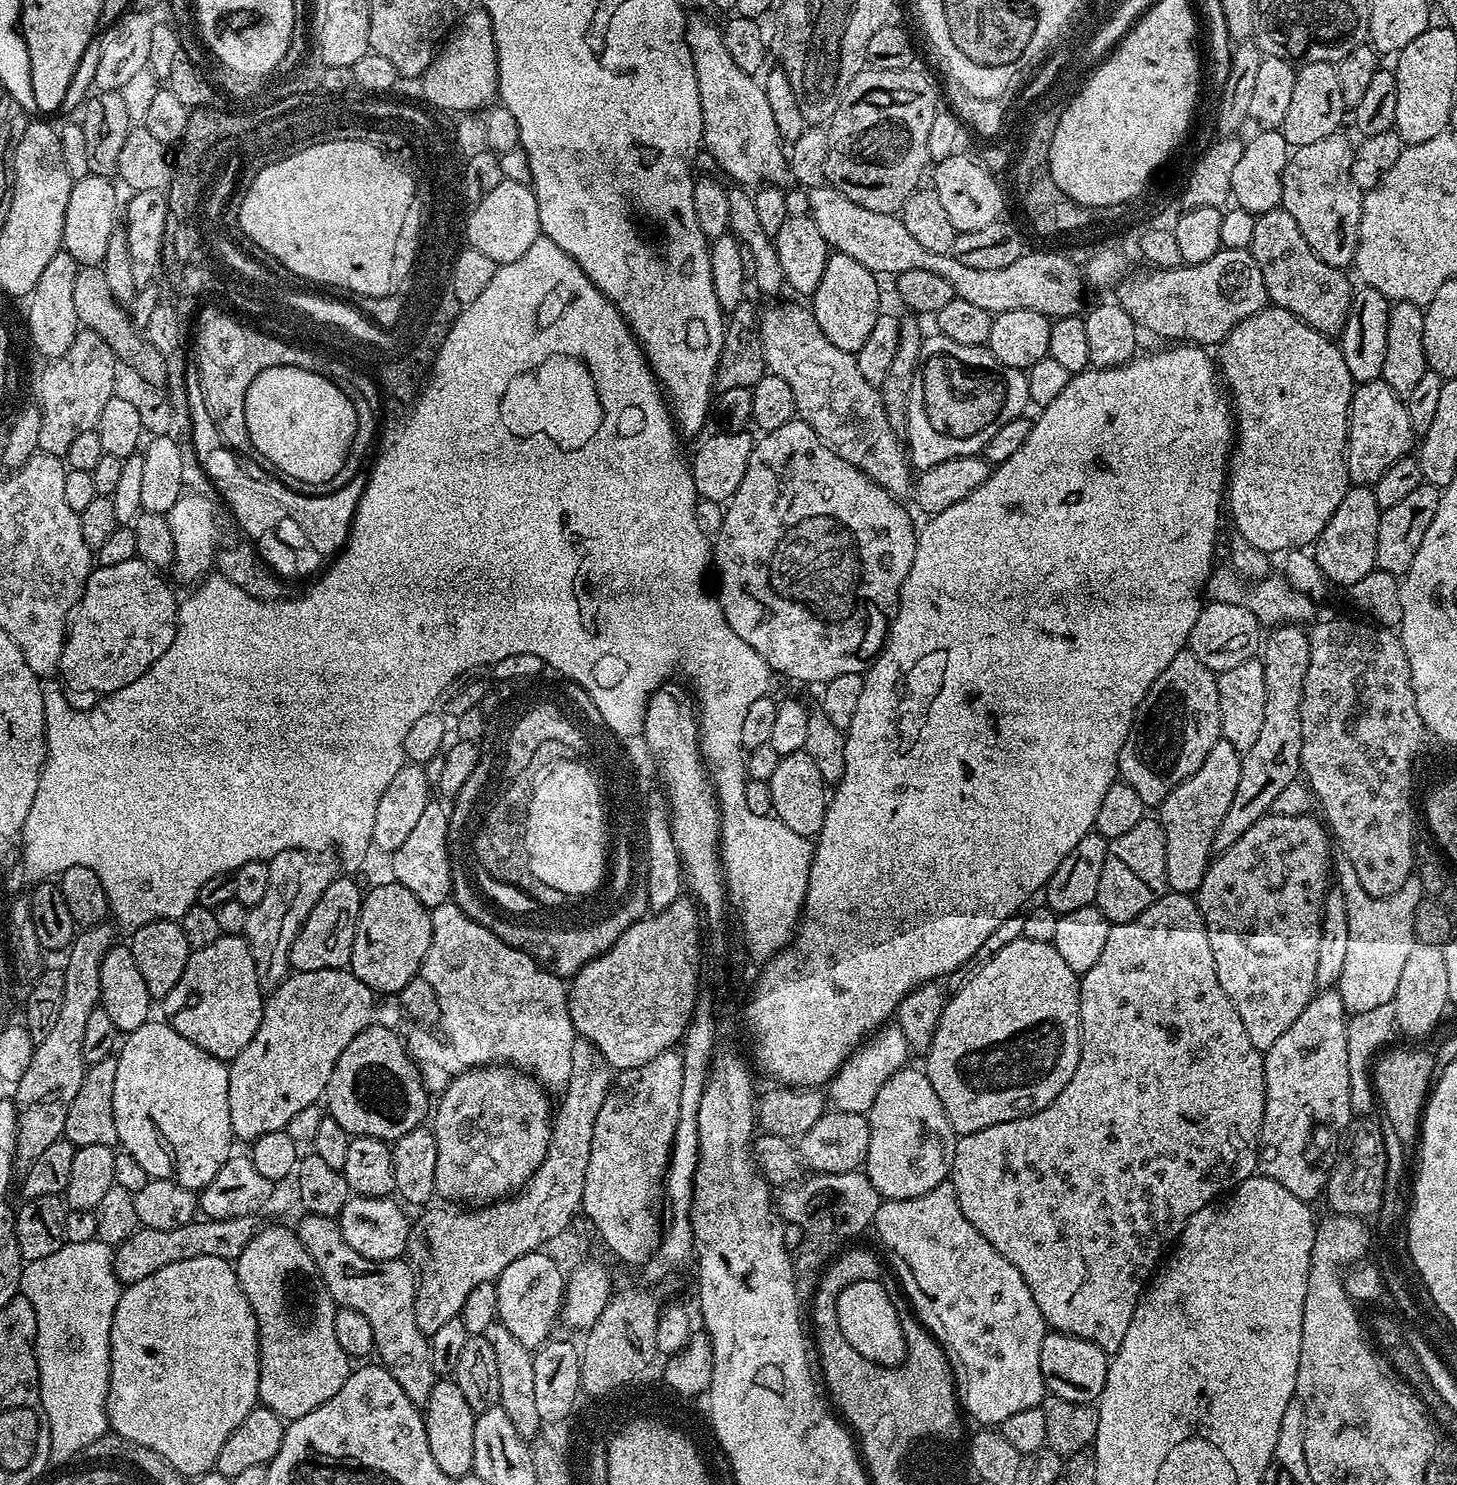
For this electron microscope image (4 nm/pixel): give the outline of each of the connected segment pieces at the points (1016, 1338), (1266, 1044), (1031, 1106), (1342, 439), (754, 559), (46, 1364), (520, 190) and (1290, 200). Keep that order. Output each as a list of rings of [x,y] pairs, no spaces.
[[[945,1182],[934,1186],[934,1190],[922,1194],[918,1198],[906,1198],[905,1200],[881,1199],[876,1211],[874,1232],[880,1235],[880,1244],[884,1247],[885,1252],[883,1252],[883,1255],[886,1260],[886,1255],[888,1255],[888,1260],[892,1263],[892,1268],[896,1271],[896,1276],[900,1279],[905,1294],[912,1299],[912,1304],[916,1307],[913,1308],[915,1315],[920,1317],[921,1324],[939,1340],[944,1352],[948,1355],[952,1375],[956,1378],[956,1394],[962,1401],[963,1411],[965,1413],[969,1412],[980,1423],[977,1425],[999,1426],[1003,1420],[1010,1418],[1010,1414],[1018,1414],[1022,1410],[1039,1408],[1043,1404],[1046,1395],[1044,1379],[1042,1378],[1042,1342],[1046,1335],[1046,1325],[1042,1314],[1038,1310],[1038,1302],[1034,1302],[1034,1294],[1030,1294],[1030,1286],[1026,1286],[1022,1274],[1018,1274],[1016,1267],[1010,1262],[1006,1262],[1006,1258],[1002,1258],[1002,1254],[998,1254],[998,1250],[994,1250],[994,1246],[990,1246],[990,1242],[986,1242],[986,1238],[982,1238],[982,1234],[978,1234],[978,1230],[974,1230],[974,1226],[970,1226],[970,1218],[966,1218],[966,1214],[962,1214],[952,1183]]]
[[[1267,814],[1254,822],[1230,850],[1219,853],[1209,863],[1202,886],[1194,896],[1210,938],[1210,950],[1214,950],[1218,982],[1226,990],[1226,998],[1234,1002],[1238,1018],[1246,1026],[1246,1035],[1261,1054],[1268,1052],[1290,1030],[1294,1018],[1306,1010],[1318,991],[1320,911],[1324,909],[1324,894],[1330,887],[1330,832],[1314,817],[1312,814],[1294,817]]]
[[[1021,938],[1002,946],[990,962],[975,970],[945,1003],[934,1042],[926,1053],[930,1086],[934,1086],[950,1126],[960,1136],[1050,1106],[1062,1094],[1066,1082],[1074,1078],[1080,1057],[1080,976],[1066,966],[1053,944]]]
[[[1269,306],[1258,314],[1238,322],[1234,330],[1218,345],[1218,368],[1222,373],[1223,383],[1227,391],[1234,397],[1234,447],[1226,469],[1226,508],[1232,511],[1231,523],[1261,554],[1272,552],[1287,553],[1291,549],[1303,549],[1315,545],[1316,539],[1326,530],[1326,522],[1338,510],[1338,502],[1346,498],[1350,481],[1348,478],[1348,408],[1352,404],[1354,381],[1350,370],[1346,370],[1346,362],[1340,353],[1339,343],[1325,333],[1314,330],[1306,322],[1302,322],[1292,312],[1284,308]]]
[[[794,418],[778,430],[763,433],[753,443],[750,462],[746,462],[746,474],[742,486],[734,493],[723,509],[724,517],[720,520],[720,529],[714,532],[714,543],[710,556],[714,561],[714,572],[720,575],[718,599],[726,622],[746,646],[754,646],[773,673],[789,676],[792,680],[801,680],[804,684],[823,686],[829,680],[838,678],[838,674],[863,674],[868,671],[873,660],[880,654],[884,641],[888,639],[890,627],[889,614],[900,607],[900,587],[904,584],[910,566],[914,566],[916,553],[917,525],[912,525],[908,512],[897,497],[890,495],[882,486],[878,486],[862,470],[850,466],[833,448],[821,440],[820,436],[805,420]]]
[[[91,1240],[90,1242],[64,1243],[54,1254],[46,1254],[46,1258],[29,1260],[23,1265],[20,1273],[20,1292],[29,1302],[36,1315],[36,1365],[40,1375],[40,1397],[42,1406],[46,1410],[46,1418],[50,1422],[50,1454],[49,1461],[53,1465],[64,1464],[67,1460],[72,1460],[76,1455],[87,1453],[88,1448],[98,1438],[109,1435],[108,1411],[106,1410],[106,1398],[108,1397],[108,1387],[110,1386],[110,1326],[114,1322],[114,1310],[118,1306],[118,1298],[122,1291],[120,1279],[116,1276],[116,1271],[112,1269],[112,1257],[114,1255],[113,1245],[101,1240]]]
[[[505,179],[495,190],[490,190],[486,198],[477,202],[468,215],[467,230],[467,247],[482,250],[482,254],[494,258],[496,265],[509,264],[522,258],[522,254],[526,254],[526,250],[530,250],[530,246],[534,246],[534,242],[542,236],[538,218],[538,202],[531,187],[522,182]]]
[[[1335,132],[1330,138],[1295,149],[1282,174],[1280,202],[1286,214],[1298,222],[1298,230],[1302,230],[1302,238],[1306,238],[1312,253],[1341,270],[1353,263],[1359,240],[1362,190],[1352,177],[1353,151],[1353,141]]]

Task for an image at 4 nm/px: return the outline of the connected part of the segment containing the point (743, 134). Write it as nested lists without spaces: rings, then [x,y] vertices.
[[[694,13],[687,17],[684,33],[698,80],[705,149],[739,185],[785,185],[791,179],[787,155],[780,145],[774,114],[761,81],[735,65],[719,25],[700,15],[703,13]]]

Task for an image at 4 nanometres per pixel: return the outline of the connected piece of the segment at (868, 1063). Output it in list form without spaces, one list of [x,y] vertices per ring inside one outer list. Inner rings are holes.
[[[892,1022],[879,1029],[844,1061],[827,1085],[826,1096],[831,1107],[838,1112],[866,1114],[874,1106],[874,1098],[878,1098],[878,1090],[882,1090],[886,1078],[890,1078],[899,1068],[905,1067],[909,1063],[908,1056],[910,1057],[910,1049],[906,1034],[899,1024]]]

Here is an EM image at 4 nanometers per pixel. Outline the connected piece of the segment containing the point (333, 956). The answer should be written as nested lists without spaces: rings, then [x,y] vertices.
[[[336,878],[330,886],[326,886],[322,898],[318,898],[314,910],[310,910],[303,926],[298,930],[288,959],[289,965],[295,971],[347,969],[351,965],[354,934],[360,917],[362,888],[359,888],[352,878],[344,879],[348,880]]]

